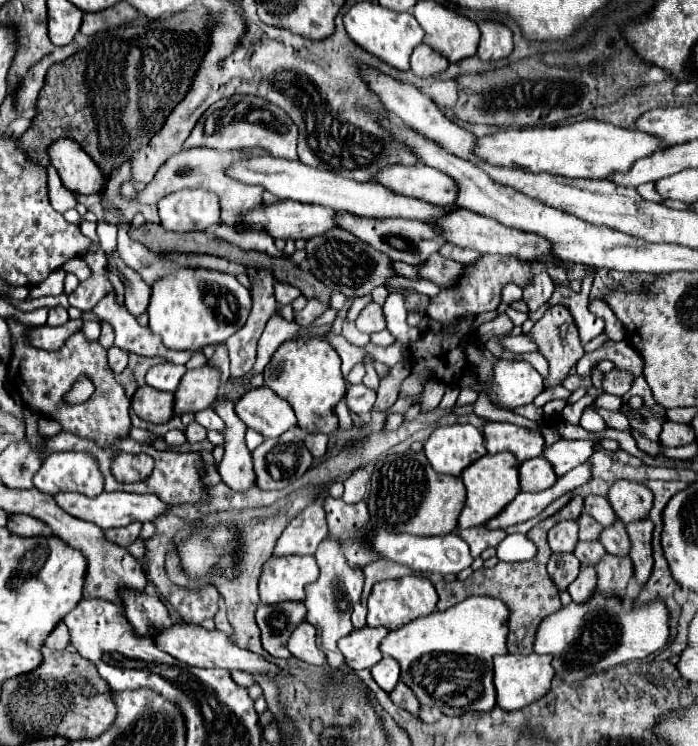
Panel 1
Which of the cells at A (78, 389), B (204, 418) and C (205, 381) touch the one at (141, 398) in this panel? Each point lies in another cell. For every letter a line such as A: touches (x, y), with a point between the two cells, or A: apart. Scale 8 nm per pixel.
A: apart
B: apart
C: touches (173, 403)

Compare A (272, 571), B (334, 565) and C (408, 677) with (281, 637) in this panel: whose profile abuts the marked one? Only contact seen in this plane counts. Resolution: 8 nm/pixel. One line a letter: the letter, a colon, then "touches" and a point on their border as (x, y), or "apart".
A: touches (281, 602)
B: touches (305, 610)
C: apart

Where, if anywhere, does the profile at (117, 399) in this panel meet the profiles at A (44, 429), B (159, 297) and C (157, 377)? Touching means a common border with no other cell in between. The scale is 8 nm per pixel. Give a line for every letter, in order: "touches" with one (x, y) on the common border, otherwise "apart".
A: touches (53, 420)
B: apart
C: apart

